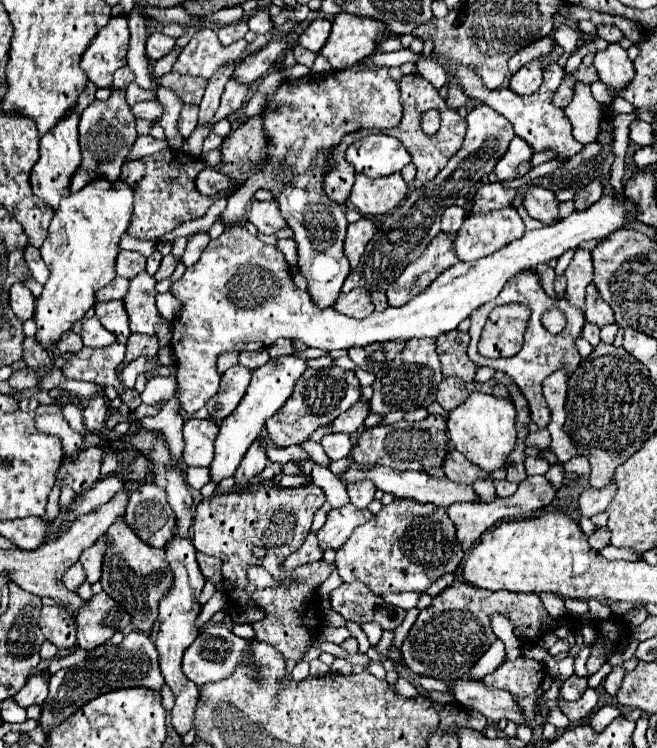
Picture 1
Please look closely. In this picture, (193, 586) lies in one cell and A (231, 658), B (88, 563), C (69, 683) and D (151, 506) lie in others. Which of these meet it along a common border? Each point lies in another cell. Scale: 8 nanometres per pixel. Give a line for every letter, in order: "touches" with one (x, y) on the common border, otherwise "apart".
A: touches (181, 663)
B: apart
C: touches (157, 657)
D: touches (168, 540)

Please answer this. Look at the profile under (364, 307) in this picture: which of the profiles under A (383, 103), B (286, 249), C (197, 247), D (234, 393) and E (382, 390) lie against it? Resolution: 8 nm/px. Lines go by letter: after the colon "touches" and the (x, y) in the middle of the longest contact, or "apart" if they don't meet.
A: touches (336, 298)
B: apart
C: apart
D: apart
E: apart

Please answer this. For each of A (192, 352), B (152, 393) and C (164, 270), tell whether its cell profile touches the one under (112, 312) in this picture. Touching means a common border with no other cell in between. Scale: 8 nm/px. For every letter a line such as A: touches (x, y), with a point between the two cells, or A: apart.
A: apart
B: apart
C: apart

